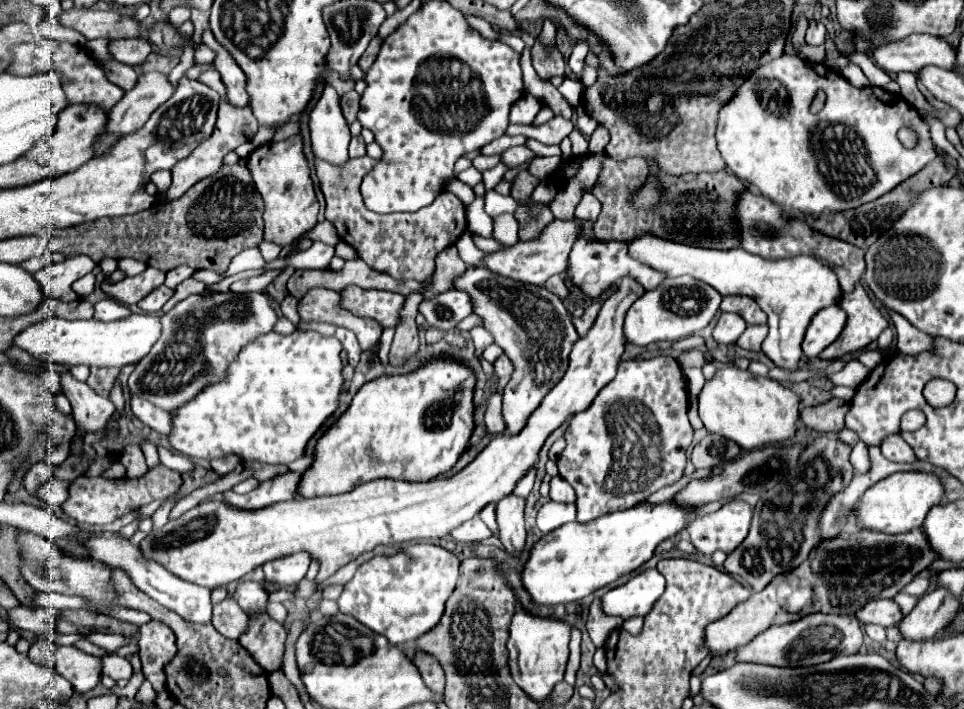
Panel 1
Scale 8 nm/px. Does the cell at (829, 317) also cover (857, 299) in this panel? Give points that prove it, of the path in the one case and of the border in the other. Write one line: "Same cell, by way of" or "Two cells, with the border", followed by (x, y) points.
Two cells, with the border (818, 358), (824, 348), (827, 348), (833, 341), (836, 341), (837, 337), (840, 337), (844, 329), (847, 316), (837, 304)

